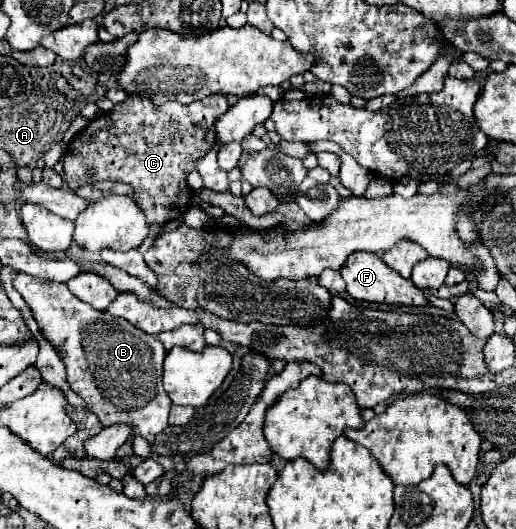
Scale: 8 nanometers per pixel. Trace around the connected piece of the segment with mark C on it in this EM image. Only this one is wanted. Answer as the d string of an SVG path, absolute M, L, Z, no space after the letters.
M130 95L126 101L114 105L112 111L98 115L92 119L86 129L74 137L66 157L64 157L64 175L66 185L76 193L84 185L92 185L96 181L122 181L132 185L136 193L136 205L144 211L148 223L164 223L182 217L190 207L192 189L186 183L190 171L194 171L196 157L202 157L208 149L214 147L212 125L218 117L228 111L228 101L224 95L208 95L202 101L180 105L180 103L164 103L152 105L150 97Z

